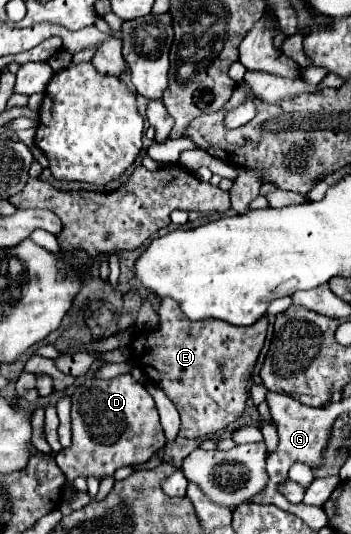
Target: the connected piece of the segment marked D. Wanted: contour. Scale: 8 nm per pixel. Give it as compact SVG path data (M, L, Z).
M129 373L115 379L87 379L71 397L73 445L55 455L57 465L73 483L77 477L109 477L119 467L149 461L165 445L153 397Z

